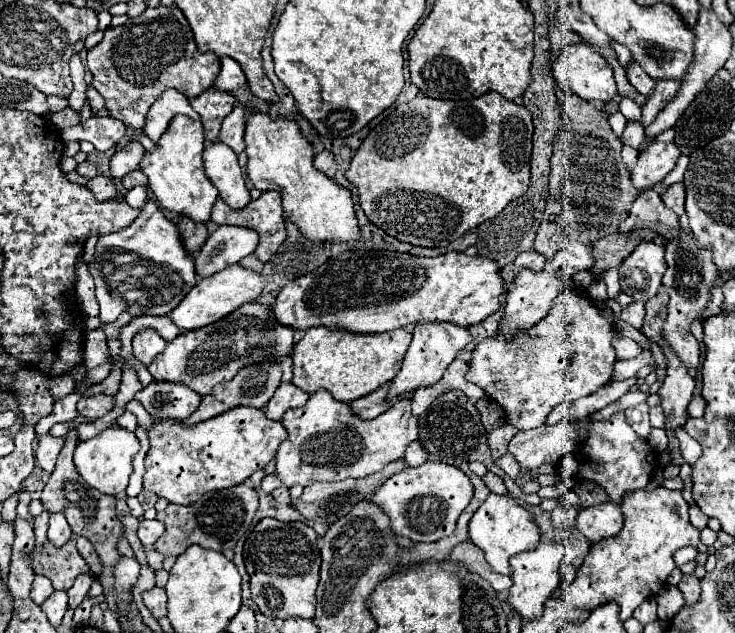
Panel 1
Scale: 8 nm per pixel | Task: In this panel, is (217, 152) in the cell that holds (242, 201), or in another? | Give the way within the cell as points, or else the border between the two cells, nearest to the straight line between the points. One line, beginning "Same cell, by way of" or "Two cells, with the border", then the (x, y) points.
Same cell, by way of (222, 172)

